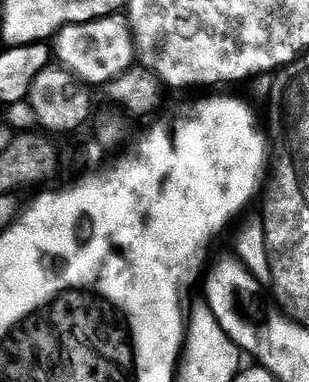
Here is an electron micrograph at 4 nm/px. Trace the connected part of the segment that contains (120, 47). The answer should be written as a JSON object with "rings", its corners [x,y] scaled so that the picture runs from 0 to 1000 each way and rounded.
{"rings":[[[392,42],[311,47],[304,58],[207,68],[168,102],[165,141],[181,160],[184,152],[197,160],[188,162],[194,181],[233,194],[252,215],[288,230],[327,230],[434,170],[430,81],[417,76],[414,55]]]}

